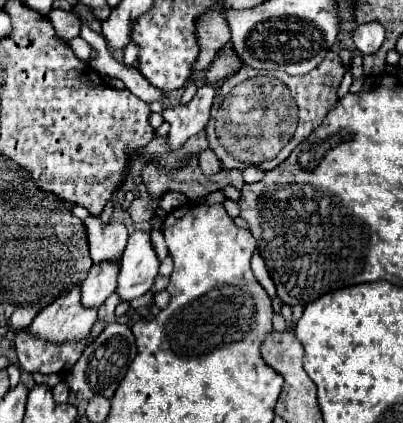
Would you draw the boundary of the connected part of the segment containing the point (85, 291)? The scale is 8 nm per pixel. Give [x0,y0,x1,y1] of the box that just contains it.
[82,263,120,309]

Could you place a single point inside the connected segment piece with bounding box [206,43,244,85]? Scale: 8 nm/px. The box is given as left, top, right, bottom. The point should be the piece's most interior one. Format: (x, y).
(226, 63)

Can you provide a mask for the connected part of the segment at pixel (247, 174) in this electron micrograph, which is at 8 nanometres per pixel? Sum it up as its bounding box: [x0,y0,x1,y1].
[242,165,266,183]

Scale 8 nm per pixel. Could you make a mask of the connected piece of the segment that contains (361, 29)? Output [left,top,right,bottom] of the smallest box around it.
[354,23,385,55]

